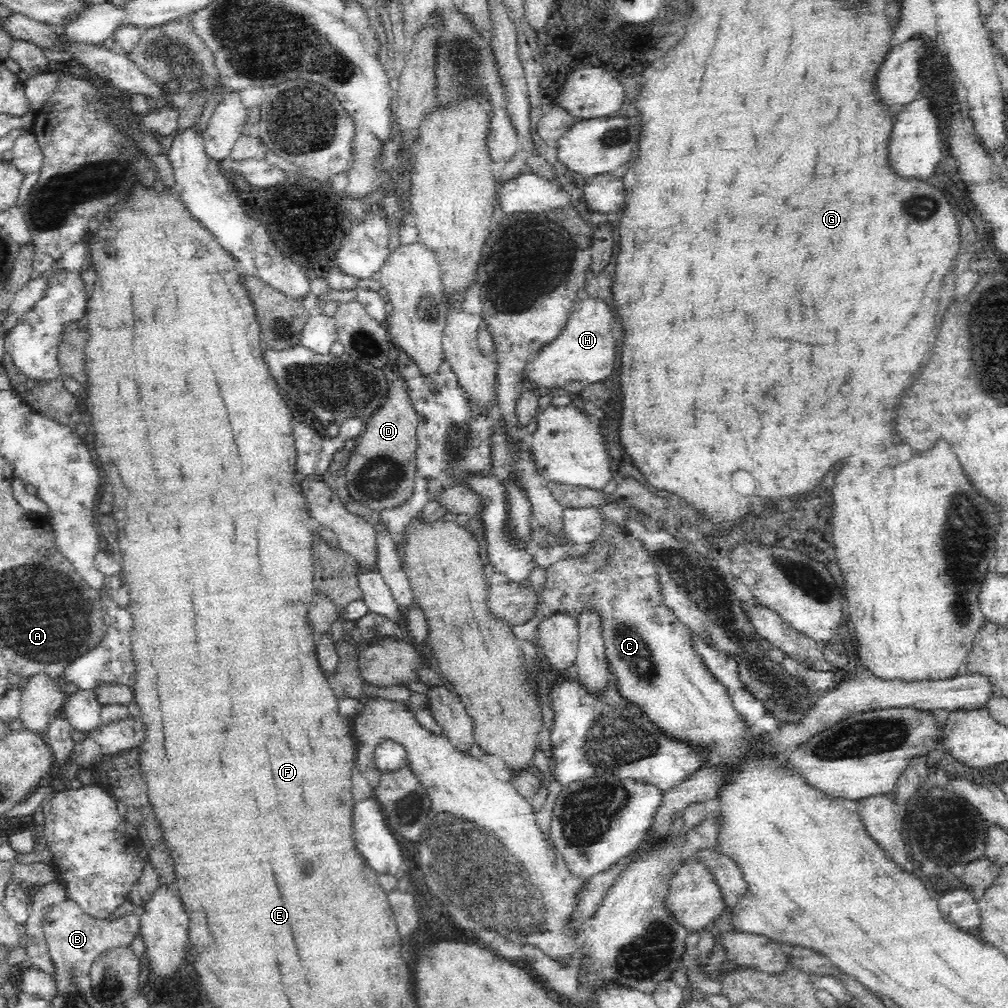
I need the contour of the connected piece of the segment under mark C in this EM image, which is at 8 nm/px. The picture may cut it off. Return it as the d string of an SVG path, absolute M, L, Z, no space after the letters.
M609 524L604 529L602 536L600 536L596 544L595 552L591 552L587 556L580 556L578 560L566 558L560 560L560 562L554 562L546 568L546 585L548 585L548 588L544 590L544 602L547 613L566 609L571 611L571 614L576 615L578 618L578 614L580 614L579 610L582 607L585 607L586 605L598 605L604 624L605 656L606 659L610 659L610 663L612 663L612 667L614 667L614 670L616 671L622 686L622 695L624 695L624 698L628 699L628 701L640 703L644 709L648 710L646 713L654 719L656 725L662 727L666 733L676 733L678 735L683 735L684 738L698 739L698 741L706 742L708 745L712 746L713 756L708 765L711 765L712 763L721 763L722 761L724 761L724 763L738 761L738 758L742 756L742 752L746 752L746 750L750 748L749 744L755 742L743 740L743 738L740 737L741 722L734 712L724 689L710 677L710 674L705 670L702 661L696 657L696 653L694 653L692 647L690 647L690 628L684 622L678 620L668 607L664 606L660 589L655 579L656 573L648 553L643 551L639 542L633 536L630 536L626 529L620 530L617 527L613 527L612 524Z

